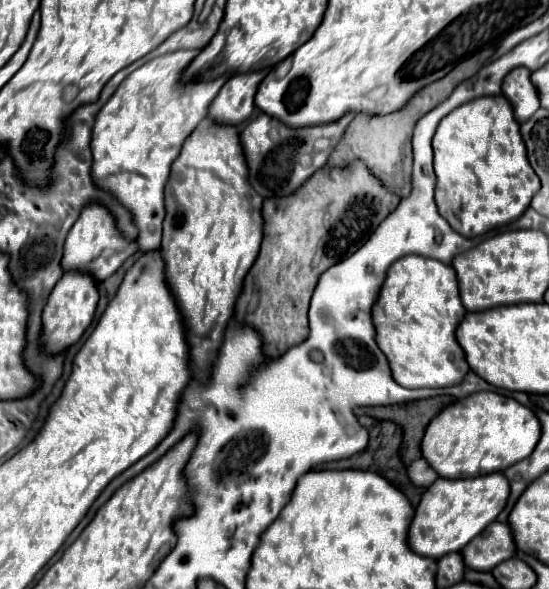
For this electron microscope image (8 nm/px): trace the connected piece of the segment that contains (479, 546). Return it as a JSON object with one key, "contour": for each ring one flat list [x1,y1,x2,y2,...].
{"contour":[[493,523,485,527,469,547,461,549,463,563,475,571,491,571,497,563,513,557,515,541,507,523]]}

